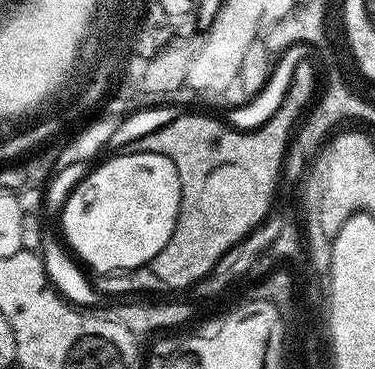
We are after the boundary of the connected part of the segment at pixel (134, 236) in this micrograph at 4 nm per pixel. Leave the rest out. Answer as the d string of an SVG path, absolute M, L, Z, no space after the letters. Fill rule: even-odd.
M118 153L97 170L92 169L76 185L66 199L59 223L63 226L64 241L79 254L78 259L89 264L98 275L121 273L146 267L165 248L177 224L181 207L181 185L175 164L161 153Z

